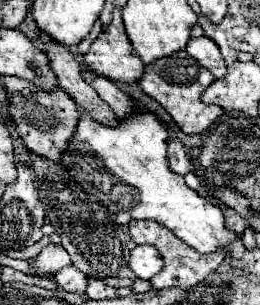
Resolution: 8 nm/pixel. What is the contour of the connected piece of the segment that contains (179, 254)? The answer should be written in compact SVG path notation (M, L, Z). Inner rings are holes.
M132 219L128 223L130 227L130 237L134 243L148 243L148 245L154 245L162 259L164 259L164 269L150 279L152 287L154 289L164 289L164 287L178 287L178 289L188 289L188 287L194 287L198 285L200 281L204 281L212 271L218 269L218 265L222 263L222 259L226 257L226 249L218 249L216 253L210 253L210 255L202 255L202 253L196 253L192 251L190 245L184 245L170 229L164 229L164 225L156 223L156 221L136 221Z

